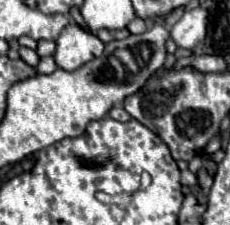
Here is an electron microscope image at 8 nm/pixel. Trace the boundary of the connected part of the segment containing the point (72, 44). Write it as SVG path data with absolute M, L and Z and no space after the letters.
M70 22L56 40L56 52L54 60L62 70L76 70L82 64L98 58L104 52L102 40L78 26L76 22Z

